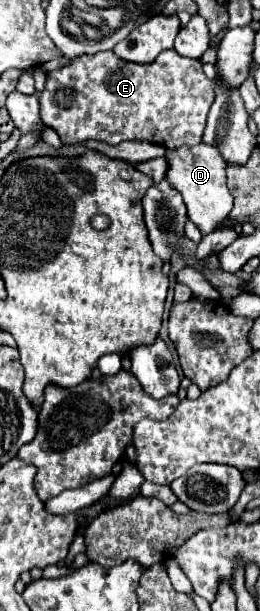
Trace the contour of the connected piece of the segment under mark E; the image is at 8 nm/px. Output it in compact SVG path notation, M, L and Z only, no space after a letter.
M165 50L151 64L133 64L117 58L113 52L81 54L69 60L67 66L47 74L45 90L39 94L43 124L57 130L65 144L79 144L83 140L101 140L119 144L125 140L147 140L165 148L195 146L201 142L207 112L215 98L215 82L205 76L201 62L183 58L175 50Z

